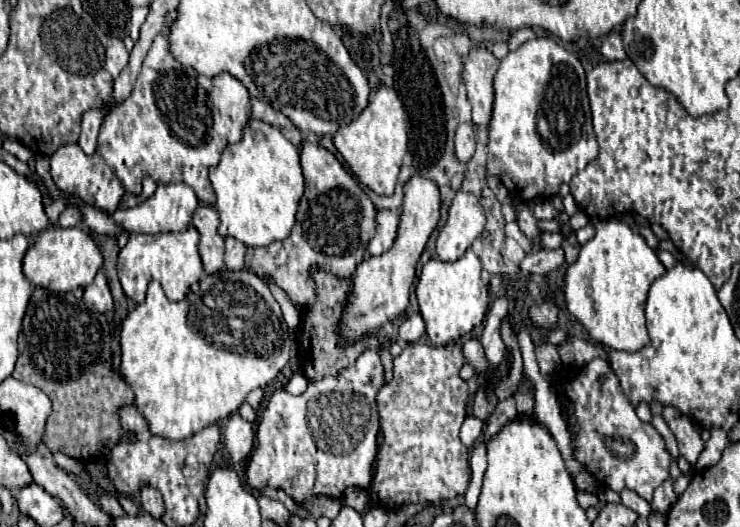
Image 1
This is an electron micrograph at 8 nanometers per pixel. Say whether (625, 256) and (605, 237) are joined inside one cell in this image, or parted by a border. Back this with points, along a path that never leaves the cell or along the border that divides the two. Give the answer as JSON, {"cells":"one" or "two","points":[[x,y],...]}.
{"cells":"one","points":[[619,252]]}

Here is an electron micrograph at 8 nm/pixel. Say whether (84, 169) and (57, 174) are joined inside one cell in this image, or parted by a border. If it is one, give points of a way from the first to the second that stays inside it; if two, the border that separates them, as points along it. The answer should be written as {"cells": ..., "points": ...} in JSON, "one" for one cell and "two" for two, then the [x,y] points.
{"cells":"one","points":[[57,170]]}

